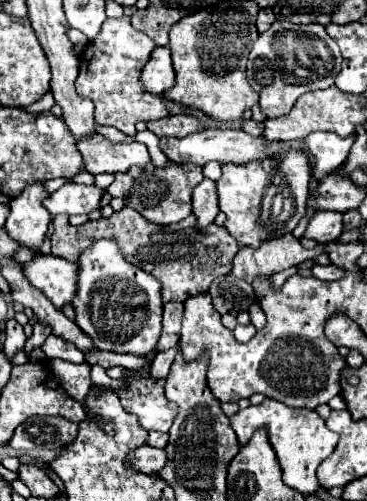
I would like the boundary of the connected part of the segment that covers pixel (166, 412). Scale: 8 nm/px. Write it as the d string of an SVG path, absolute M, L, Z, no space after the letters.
M154 347L146 355L146 365L140 371L126 369L122 373L122 381L126 383L124 389L120 389L116 395L124 407L124 411L134 413L140 419L140 425L146 431L162 431L166 433L178 413L178 407L170 403L164 395L164 381L162 379L152 379L150 373L150 363L158 349Z

